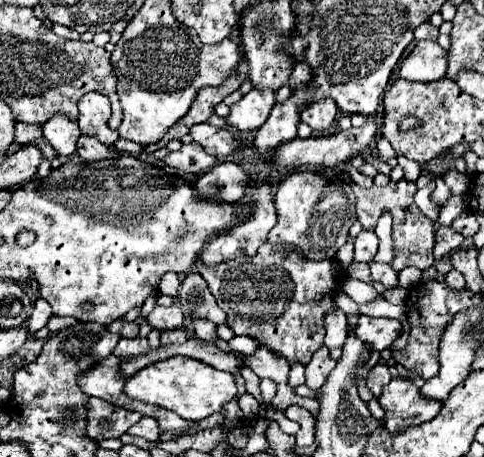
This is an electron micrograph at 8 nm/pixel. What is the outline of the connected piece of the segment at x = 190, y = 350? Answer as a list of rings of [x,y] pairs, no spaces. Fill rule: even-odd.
[[[187,339],[183,345],[161,345],[157,349],[149,349],[149,353],[145,353],[145,357],[137,357],[137,361],[123,361],[121,369],[127,377],[135,375],[139,369],[153,365],[161,359],[173,357],[173,355],[185,355],[185,357],[193,357],[199,361],[205,361],[207,365],[221,369],[221,371],[229,371],[229,373],[239,373],[241,367],[245,367],[245,359],[241,355],[235,353],[227,353],[221,351],[217,345],[213,343],[205,343],[201,339]]]

